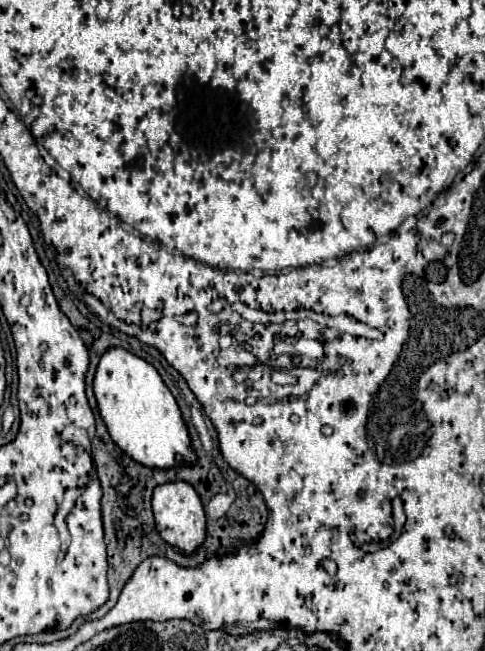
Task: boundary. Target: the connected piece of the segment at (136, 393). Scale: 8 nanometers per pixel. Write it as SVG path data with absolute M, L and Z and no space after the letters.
M121 347L109 349L99 361L93 389L99 413L109 429L111 439L131 459L151 469L173 469L177 465L177 455L197 459L173 393L167 389L155 367L151 367L147 361Z

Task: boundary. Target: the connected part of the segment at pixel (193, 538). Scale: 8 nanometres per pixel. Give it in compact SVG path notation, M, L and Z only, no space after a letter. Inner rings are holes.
M189 483L159 485L153 493L153 513L155 513L155 523L157 523L157 531L161 539L177 547L183 555L191 555L203 545L207 537L205 511L203 511L197 491Z

